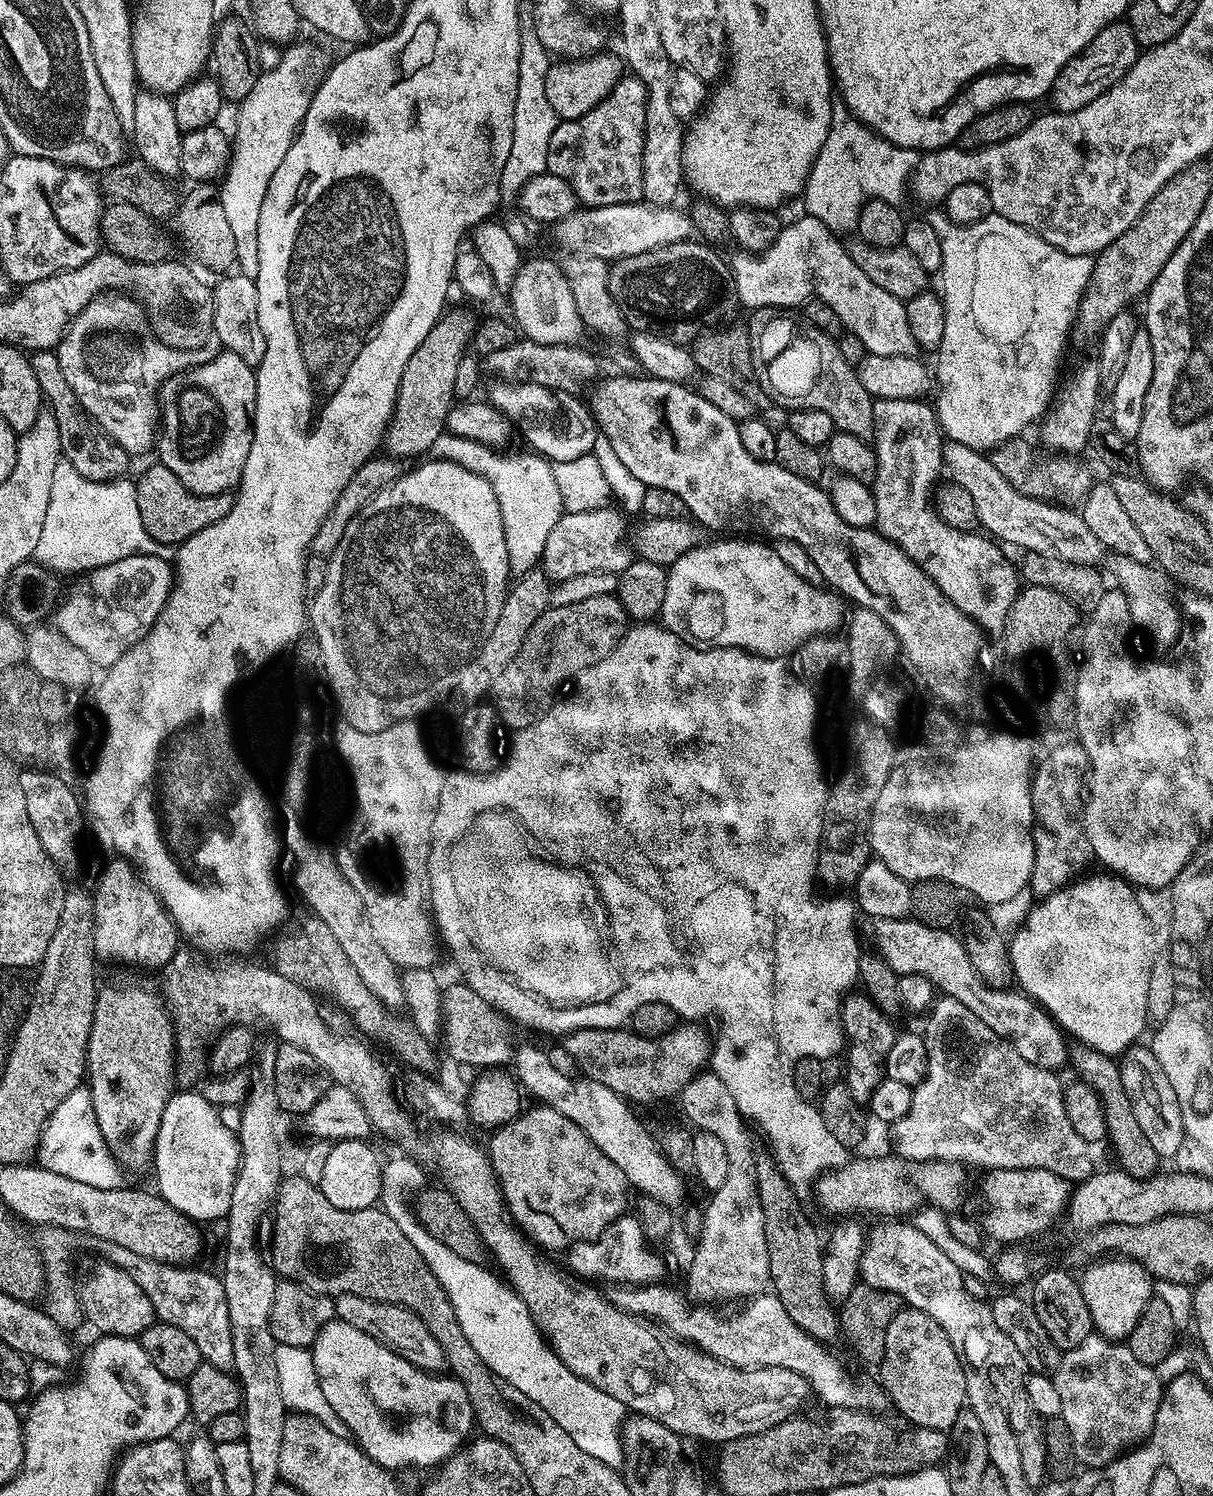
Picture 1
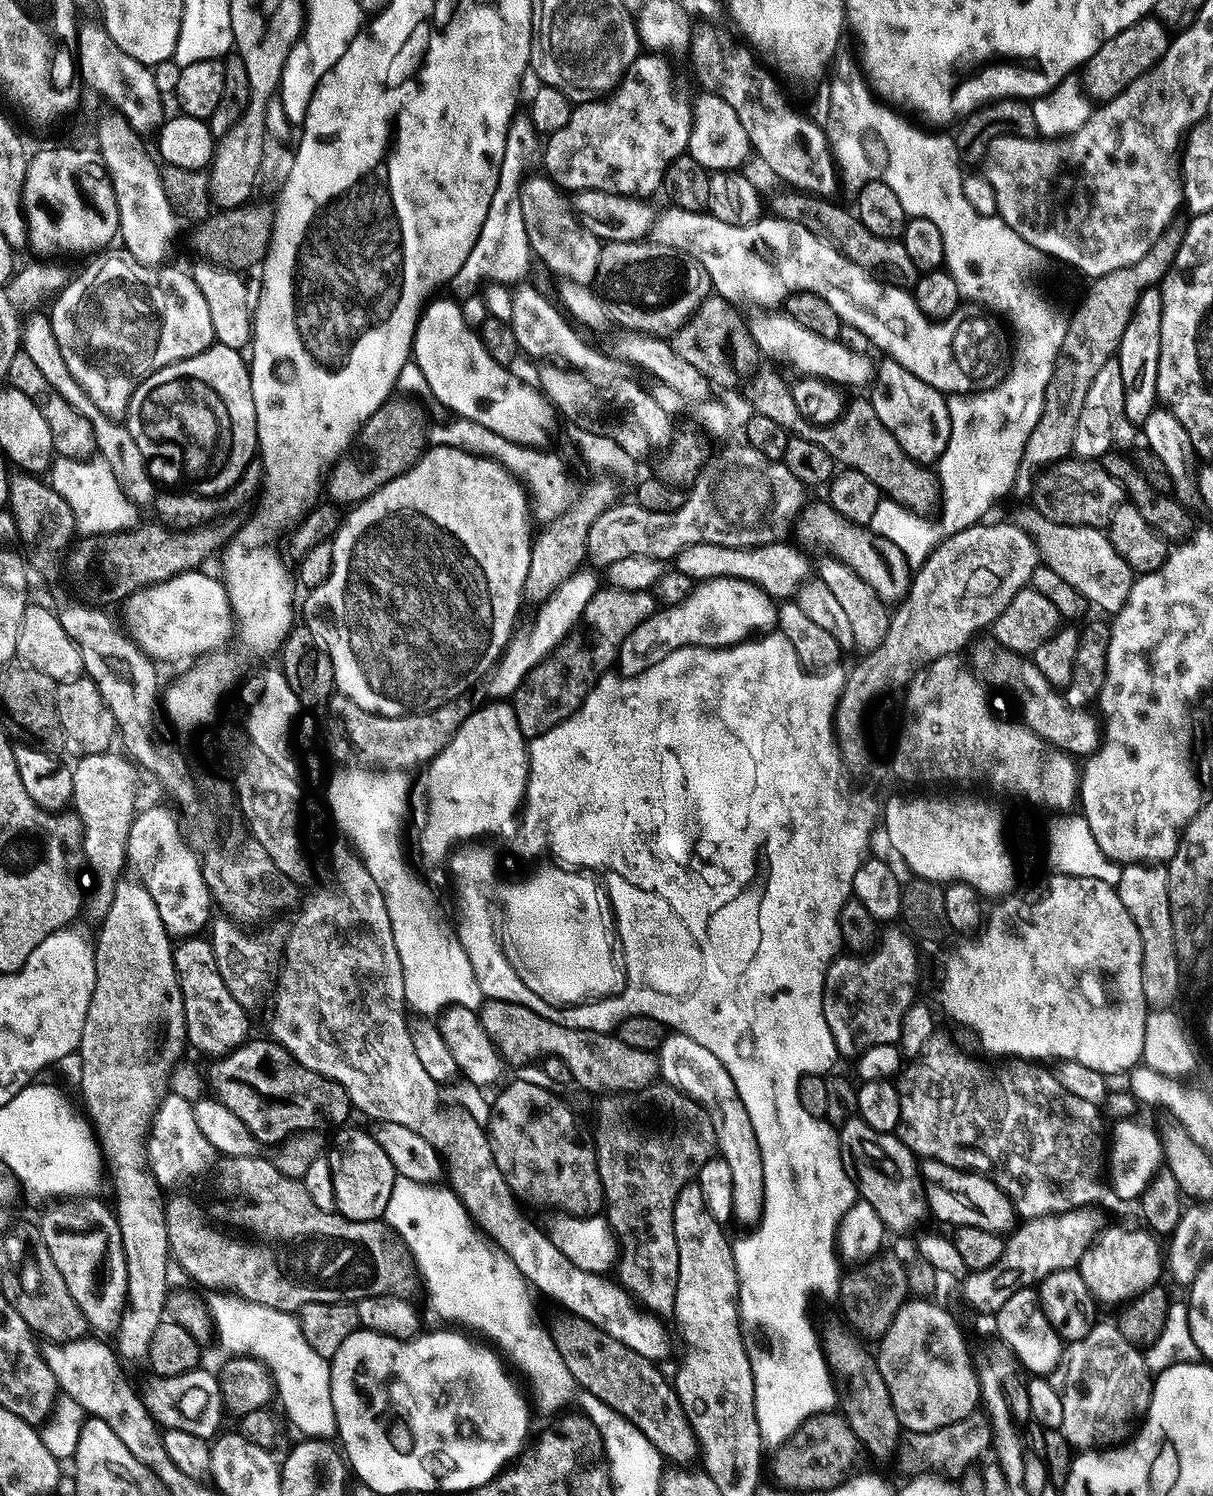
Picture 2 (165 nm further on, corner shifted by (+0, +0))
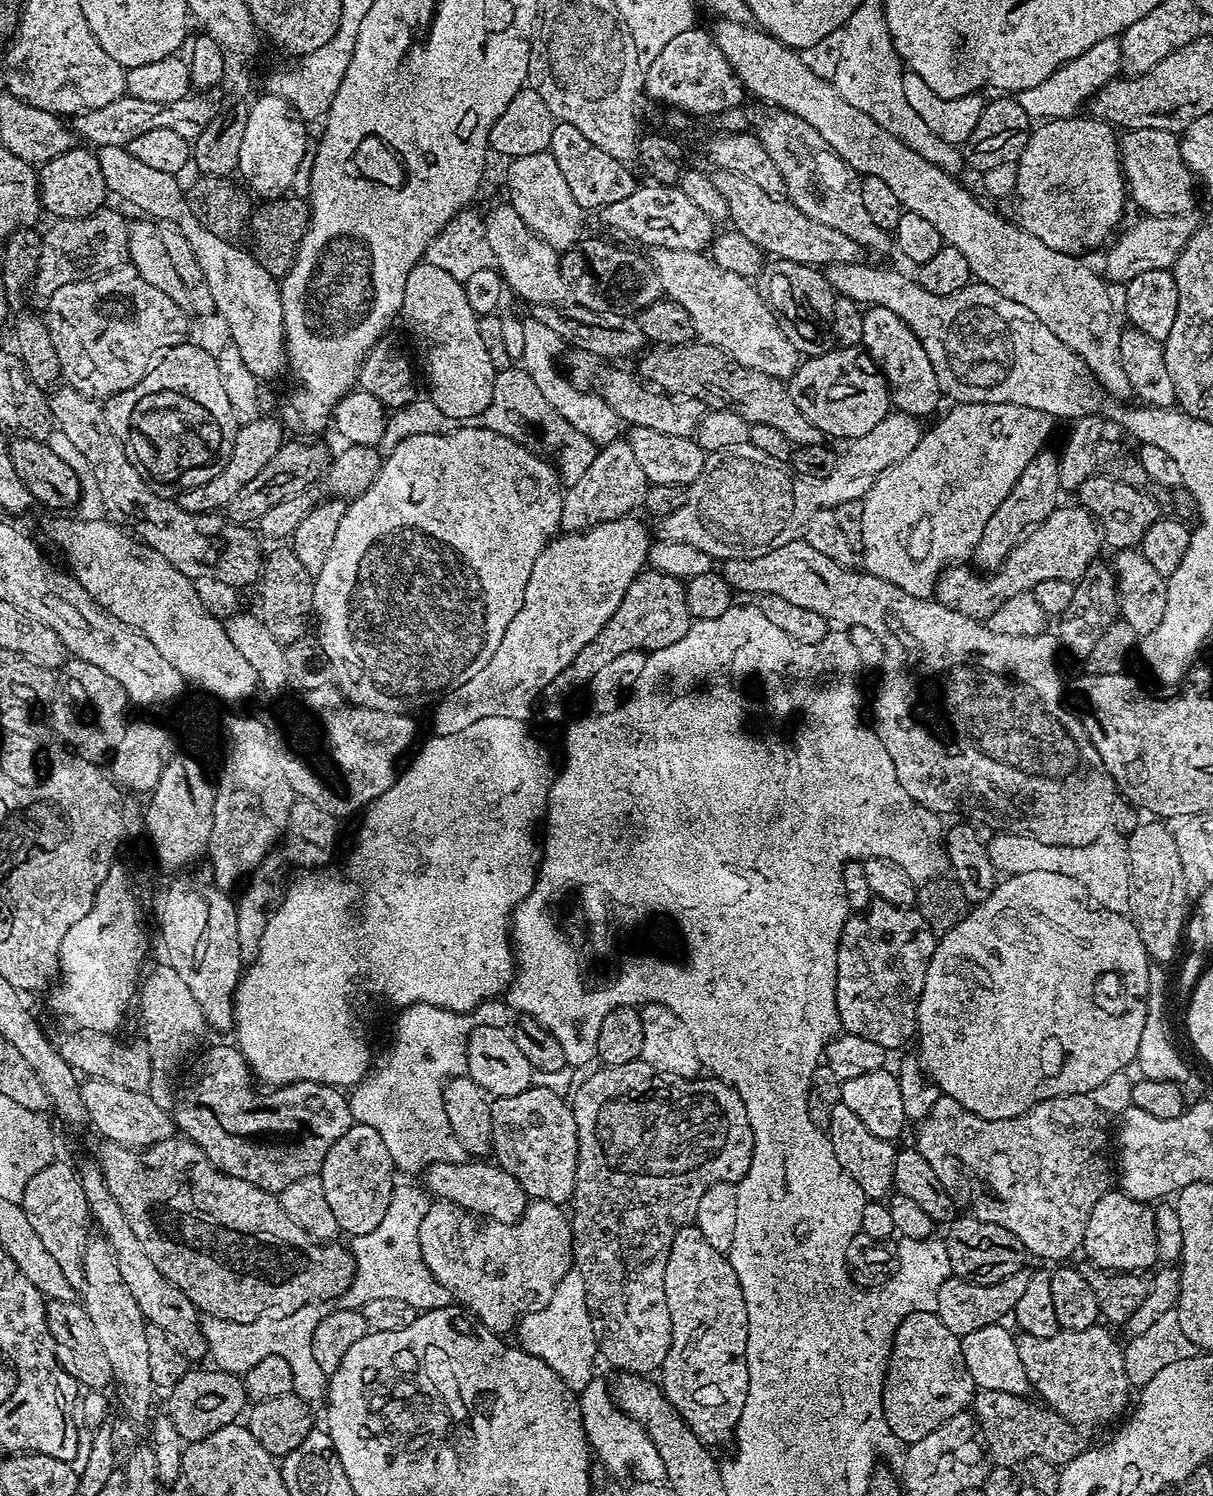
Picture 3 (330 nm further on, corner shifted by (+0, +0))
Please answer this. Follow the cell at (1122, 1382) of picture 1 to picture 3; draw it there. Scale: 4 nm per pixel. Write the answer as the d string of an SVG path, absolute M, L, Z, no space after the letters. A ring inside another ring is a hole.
M1104 1326L1074 1330L1061 1330L1050 1338L1021 1335L1017 1339L1018 1355L1025 1367L1026 1376L1034 1387L1034 1392L1043 1403L1055 1410L1059 1416L1066 1418L1071 1424L1081 1430L1096 1428L1099 1424L1108 1424L1115 1416L1125 1415L1124 1407L1128 1404L1130 1383L1122 1344L1115 1340L1109 1329Z

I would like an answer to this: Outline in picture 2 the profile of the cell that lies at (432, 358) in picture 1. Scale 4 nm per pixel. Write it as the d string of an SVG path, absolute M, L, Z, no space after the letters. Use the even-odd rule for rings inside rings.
M389 398L385 400L384 404L377 409L373 416L364 423L364 427L360 429L358 443L355 447L345 452L331 469L326 480L326 492L327 495L329 492L333 496L331 497L333 501L339 502L338 500L342 500L352 506L361 500L365 500L368 496L373 496L383 484L398 478L403 472L415 466L429 447L428 430L430 419L428 420L427 414L424 413L423 406L425 405L416 398L396 399Z

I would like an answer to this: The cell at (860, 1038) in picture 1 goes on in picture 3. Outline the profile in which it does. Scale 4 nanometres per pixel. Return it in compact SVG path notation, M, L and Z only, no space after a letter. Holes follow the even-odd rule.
M876 902L859 914L849 915L840 930L840 944L836 947L836 1002L840 1028L850 1035L857 1035L858 1038L864 1038L869 1042L876 1042L887 1050L902 1047L908 1039L911 1041L916 1035L916 1004L920 1001L920 990L924 985L924 975L928 969L930 958L936 949L936 942L937 937L934 935L932 928L926 926L922 914L917 912L915 907L912 906Z

